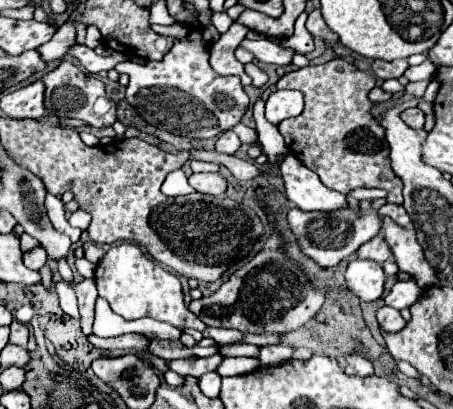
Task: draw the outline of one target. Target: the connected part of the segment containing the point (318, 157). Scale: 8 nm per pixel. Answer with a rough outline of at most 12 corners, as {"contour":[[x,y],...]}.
{"contour":[[344,59],[286,73],[304,111],[278,125],[290,153],[340,193],[402,203],[368,93]]}

